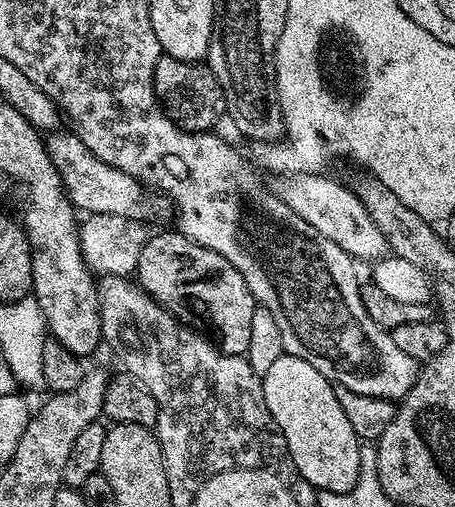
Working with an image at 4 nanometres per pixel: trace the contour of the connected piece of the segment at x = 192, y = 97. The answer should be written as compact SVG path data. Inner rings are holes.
M160 54L155 61L155 96L168 117L182 131L210 132L214 128L211 126L225 115L221 85L211 68L202 62L177 61L177 57Z

